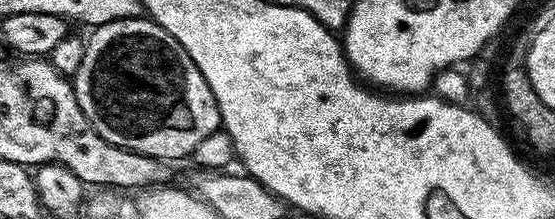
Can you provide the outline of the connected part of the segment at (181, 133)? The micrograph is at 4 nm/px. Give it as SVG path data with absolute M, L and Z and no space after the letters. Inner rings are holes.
M126 17L95 27L85 41L86 49L80 66L75 70L72 83L76 102L88 118L88 122L108 142L157 160L175 162L189 157L208 134L219 131L222 115L216 98L196 62L155 20Z

